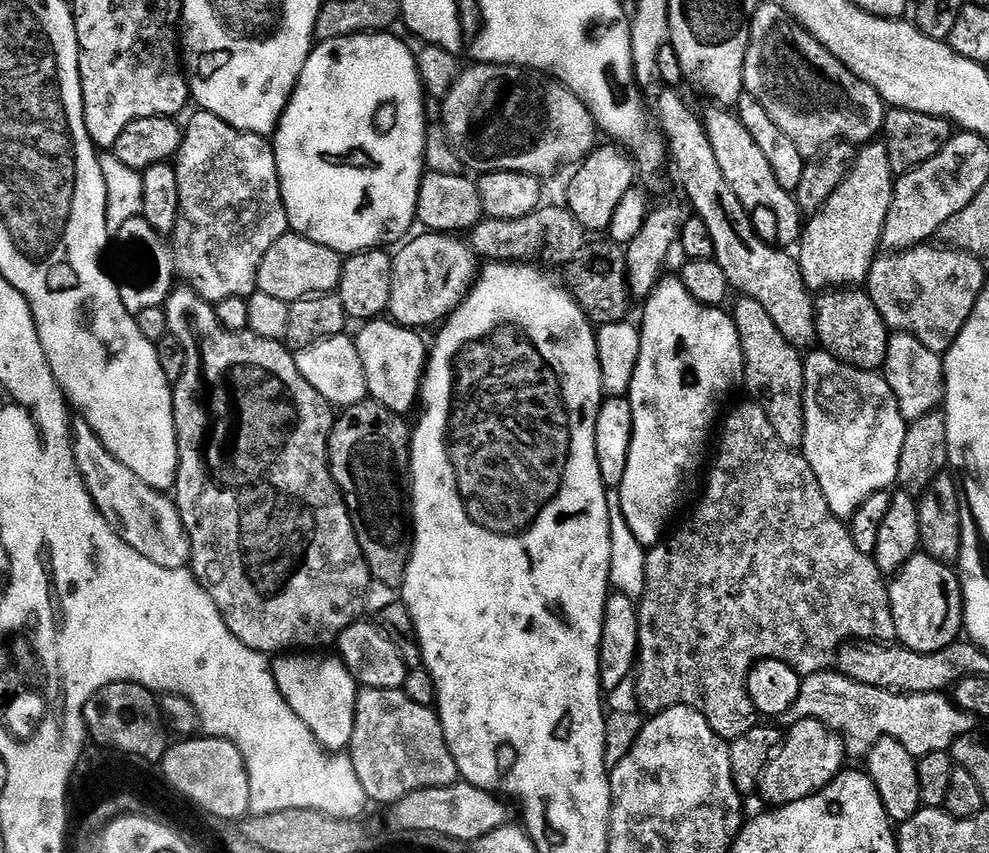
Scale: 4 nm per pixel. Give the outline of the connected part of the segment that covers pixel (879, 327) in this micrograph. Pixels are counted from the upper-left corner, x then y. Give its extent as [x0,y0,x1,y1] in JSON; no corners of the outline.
[815,286,890,372]

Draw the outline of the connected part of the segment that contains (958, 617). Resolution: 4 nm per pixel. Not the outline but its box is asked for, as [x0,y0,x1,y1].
[888,554,964,652]

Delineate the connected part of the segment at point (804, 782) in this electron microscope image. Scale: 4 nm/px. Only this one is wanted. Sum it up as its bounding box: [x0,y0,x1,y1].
[758,720,846,806]

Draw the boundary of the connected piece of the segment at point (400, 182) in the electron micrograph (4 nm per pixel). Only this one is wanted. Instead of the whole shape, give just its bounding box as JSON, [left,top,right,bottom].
[274,31,428,254]

